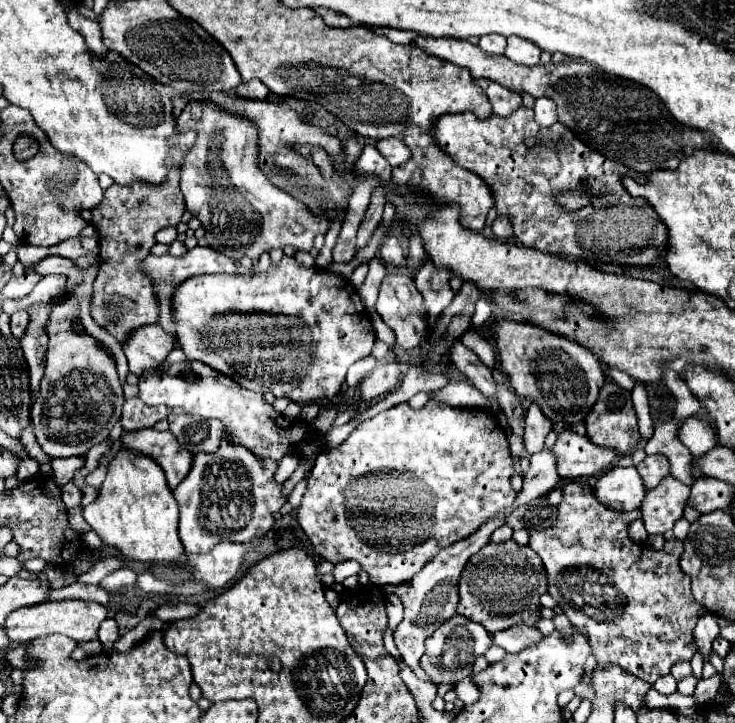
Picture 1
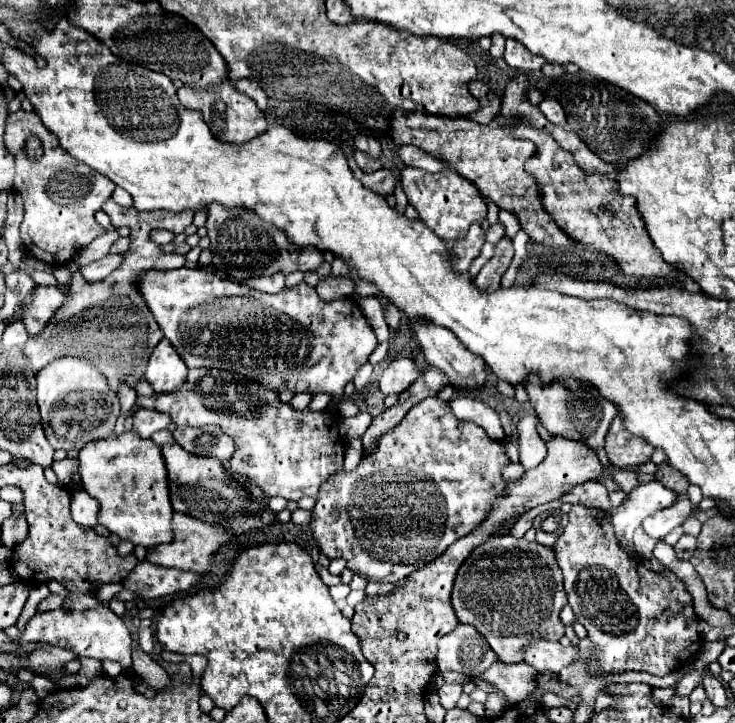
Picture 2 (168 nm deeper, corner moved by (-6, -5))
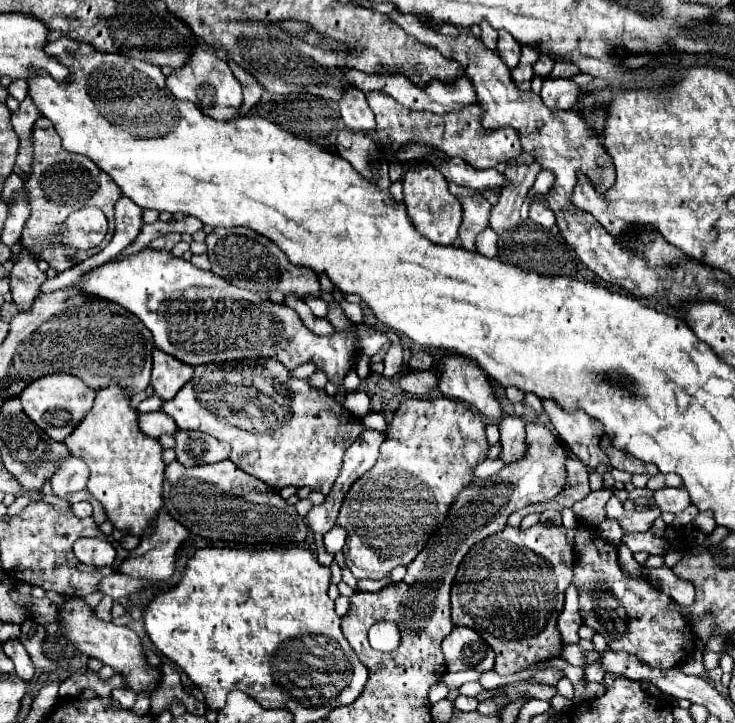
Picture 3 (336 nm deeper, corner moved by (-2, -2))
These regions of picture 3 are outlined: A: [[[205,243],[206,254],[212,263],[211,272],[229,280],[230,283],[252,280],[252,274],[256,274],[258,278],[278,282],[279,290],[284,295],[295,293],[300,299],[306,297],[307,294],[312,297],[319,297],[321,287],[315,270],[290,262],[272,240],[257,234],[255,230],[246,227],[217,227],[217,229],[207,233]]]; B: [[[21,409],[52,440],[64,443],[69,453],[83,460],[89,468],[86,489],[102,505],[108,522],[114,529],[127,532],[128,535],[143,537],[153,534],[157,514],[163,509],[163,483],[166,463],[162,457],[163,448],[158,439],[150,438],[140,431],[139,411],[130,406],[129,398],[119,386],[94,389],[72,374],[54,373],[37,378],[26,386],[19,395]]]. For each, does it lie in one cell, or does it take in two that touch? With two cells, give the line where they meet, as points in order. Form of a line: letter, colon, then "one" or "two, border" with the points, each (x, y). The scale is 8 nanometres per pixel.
A: one
B: two, border (97, 389), (93, 406), (63, 440), (64, 442)

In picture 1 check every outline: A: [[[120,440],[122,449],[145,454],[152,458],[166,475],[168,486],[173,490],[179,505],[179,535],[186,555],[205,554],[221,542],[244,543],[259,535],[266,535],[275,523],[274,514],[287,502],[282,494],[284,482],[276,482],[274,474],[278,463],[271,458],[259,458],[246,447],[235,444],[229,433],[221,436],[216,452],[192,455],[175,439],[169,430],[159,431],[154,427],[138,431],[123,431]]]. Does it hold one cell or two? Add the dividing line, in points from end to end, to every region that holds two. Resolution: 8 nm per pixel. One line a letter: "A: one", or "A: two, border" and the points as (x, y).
A: two, border (193, 455), (190, 459), (189, 469), (173, 491)

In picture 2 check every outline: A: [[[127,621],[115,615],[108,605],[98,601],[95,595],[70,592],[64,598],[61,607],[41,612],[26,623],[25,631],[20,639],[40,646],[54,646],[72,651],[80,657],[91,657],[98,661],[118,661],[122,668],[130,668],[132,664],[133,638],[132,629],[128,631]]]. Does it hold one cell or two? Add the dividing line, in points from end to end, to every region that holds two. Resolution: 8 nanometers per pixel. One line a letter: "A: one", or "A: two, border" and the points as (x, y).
A: one

